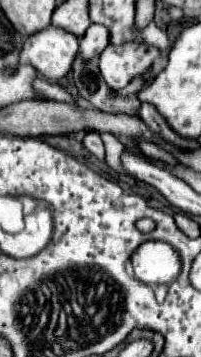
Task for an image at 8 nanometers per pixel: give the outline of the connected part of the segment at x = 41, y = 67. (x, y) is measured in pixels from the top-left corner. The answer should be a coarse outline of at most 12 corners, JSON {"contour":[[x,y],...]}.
{"contour":[[49,26],[23,42],[21,64],[51,82],[77,56],[79,40]]}

